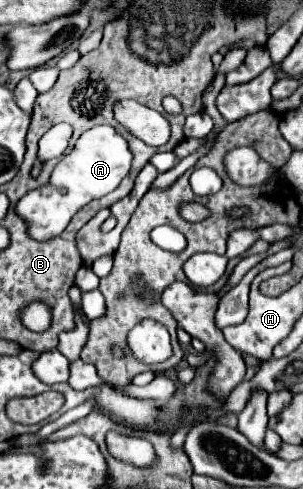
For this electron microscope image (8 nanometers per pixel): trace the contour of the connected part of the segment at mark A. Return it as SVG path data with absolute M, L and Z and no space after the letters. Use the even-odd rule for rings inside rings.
M114 126L90 128L78 138L70 154L64 154L60 158L50 178L50 184L26 194L18 202L16 212L28 222L28 234L34 240L50 240L60 235L66 224L70 222L70 218L82 206L118 188L118 184L130 172L130 168L132 168L132 152L126 138L118 134ZM58 188L66 188L66 192L58 192Z

